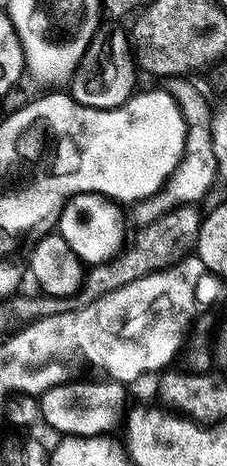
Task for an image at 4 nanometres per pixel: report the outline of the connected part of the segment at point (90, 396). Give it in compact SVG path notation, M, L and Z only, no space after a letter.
M100 380L104 382L80 381L63 382L54 388L50 388L46 393L39 395L39 417L46 424L50 424L51 428L56 428L63 436L89 438L95 434L107 435L112 432L115 426L118 426L122 413L125 411L125 383L111 380Z

